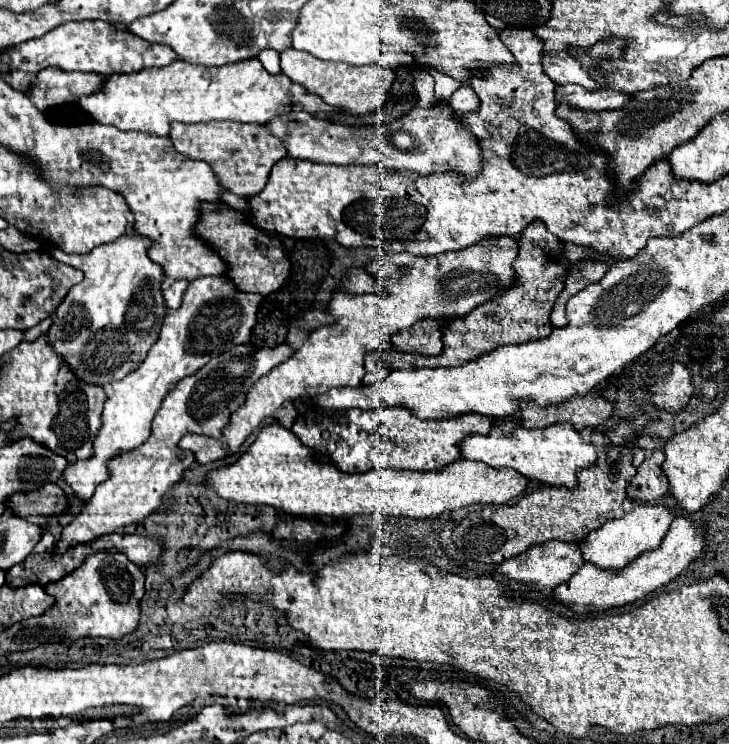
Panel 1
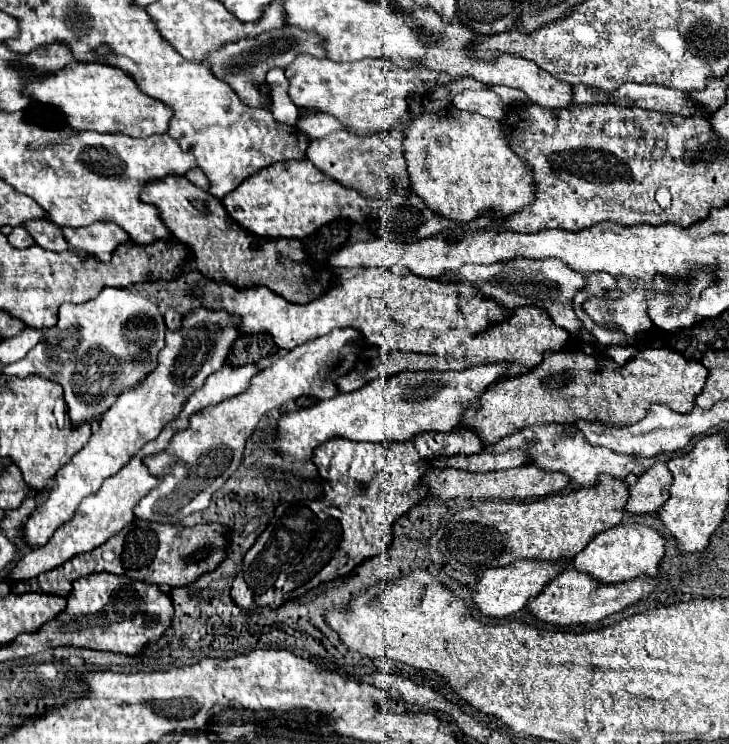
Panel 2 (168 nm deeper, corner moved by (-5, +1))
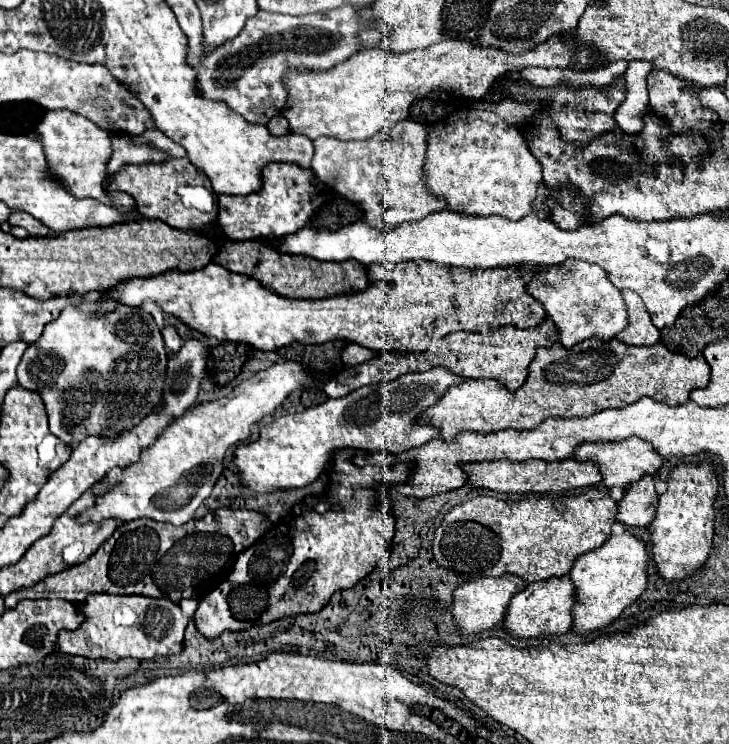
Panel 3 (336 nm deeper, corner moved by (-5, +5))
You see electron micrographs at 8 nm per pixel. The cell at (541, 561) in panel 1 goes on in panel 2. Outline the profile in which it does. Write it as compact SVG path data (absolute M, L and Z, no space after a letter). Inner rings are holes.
M514 560L514 564L506 568L490 568L478 580L474 588L474 602L484 616L506 618L528 604L528 600L536 598L550 580L554 580L560 572L572 568L570 564L546 564L544 560Z

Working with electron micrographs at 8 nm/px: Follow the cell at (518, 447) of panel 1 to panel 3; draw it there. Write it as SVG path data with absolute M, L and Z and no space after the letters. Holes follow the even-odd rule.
M626 438L626 440L618 440L618 442L586 442L580 444L580 448L574 452L576 460L592 460L600 466L602 476L604 476L604 484L608 488L612 486L620 486L626 488L628 484L640 480L642 476L650 474L656 476L660 472L660 468L664 466L664 458L654 450L654 446L642 438Z

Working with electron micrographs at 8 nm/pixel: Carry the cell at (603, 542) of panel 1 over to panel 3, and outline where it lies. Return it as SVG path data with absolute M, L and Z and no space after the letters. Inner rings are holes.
M628 530L612 534L598 550L580 556L572 570L570 580L576 586L576 602L572 606L572 632L588 636L610 626L644 590L646 590L648 552L644 542L636 540Z

